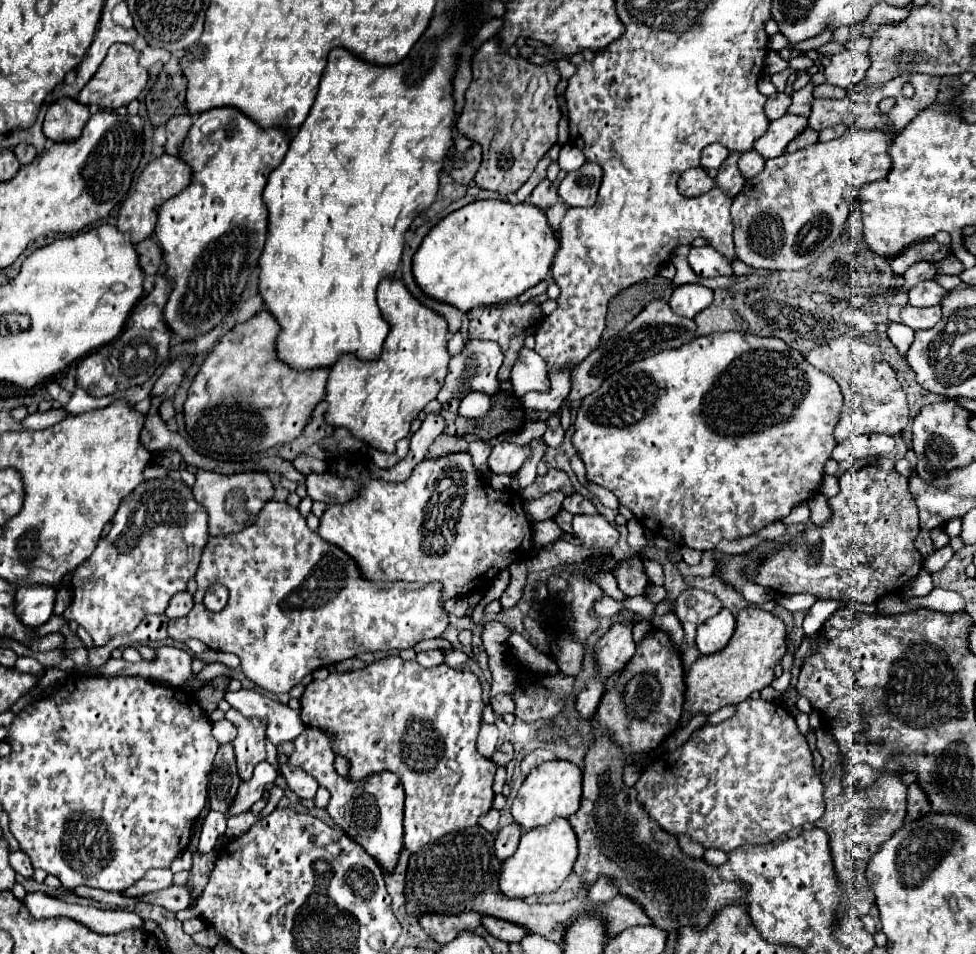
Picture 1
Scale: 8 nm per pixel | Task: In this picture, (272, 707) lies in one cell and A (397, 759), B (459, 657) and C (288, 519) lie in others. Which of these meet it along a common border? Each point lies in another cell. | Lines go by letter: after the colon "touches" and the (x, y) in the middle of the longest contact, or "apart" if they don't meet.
A: touches (301, 718)
B: apart
C: touches (268, 694)

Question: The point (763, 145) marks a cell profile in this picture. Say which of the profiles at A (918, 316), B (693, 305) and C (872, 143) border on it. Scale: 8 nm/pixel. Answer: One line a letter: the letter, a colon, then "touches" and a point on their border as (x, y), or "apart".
A: apart
B: apart
C: touches (776, 156)

